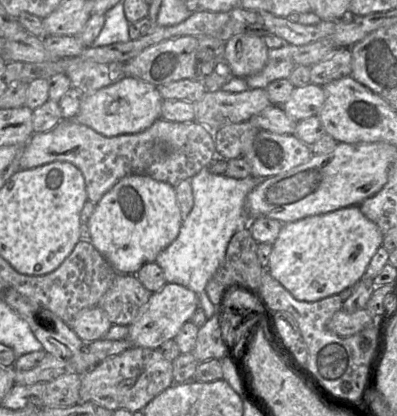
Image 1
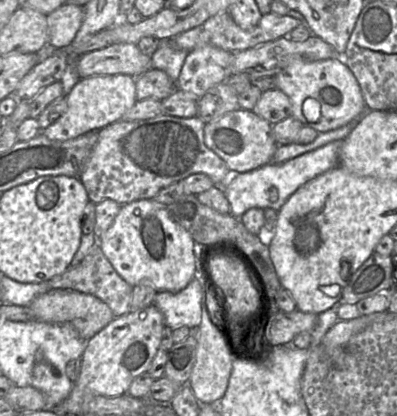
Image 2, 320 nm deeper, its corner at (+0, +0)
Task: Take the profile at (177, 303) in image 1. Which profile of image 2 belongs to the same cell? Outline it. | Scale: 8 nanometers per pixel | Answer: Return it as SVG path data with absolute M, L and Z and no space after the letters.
M154 304L145 309L130 311L115 317L86 342L76 386L107 397L127 394L133 380L149 370L160 348L164 327L164 316Z

